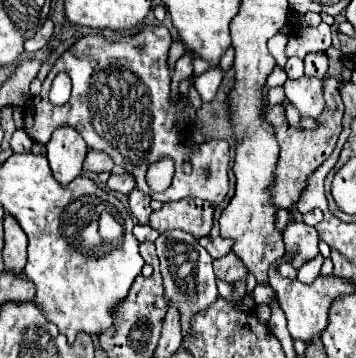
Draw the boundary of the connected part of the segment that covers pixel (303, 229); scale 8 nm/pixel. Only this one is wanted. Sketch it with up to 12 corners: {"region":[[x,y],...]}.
{"region":[[298,221],[284,229],[286,255],[300,269],[318,255],[318,233]]}

